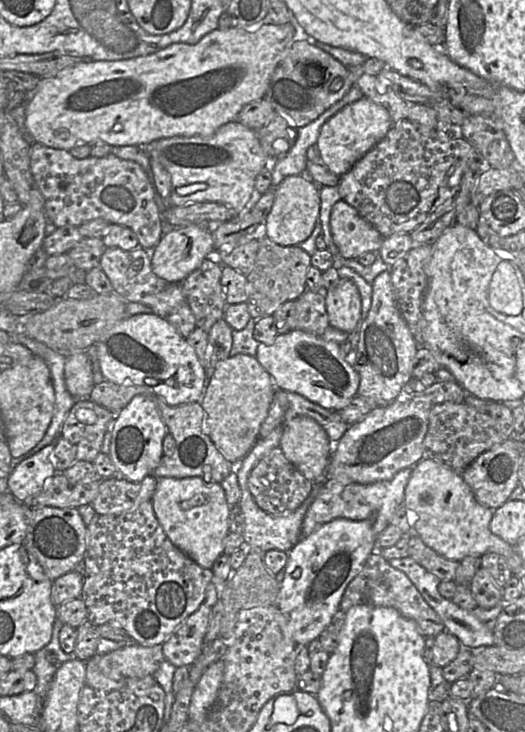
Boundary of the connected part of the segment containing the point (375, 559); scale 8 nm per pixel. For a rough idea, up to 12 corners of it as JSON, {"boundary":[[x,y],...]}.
{"boundary":[[378,552],[346,587],[340,610],[397,609],[426,638],[445,631],[411,580]]}

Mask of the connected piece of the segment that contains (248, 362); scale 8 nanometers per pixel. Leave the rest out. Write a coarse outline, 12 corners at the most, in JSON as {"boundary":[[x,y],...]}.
{"boundary":[[254,356],[216,363],[201,405],[228,461],[254,447],[277,389]]}

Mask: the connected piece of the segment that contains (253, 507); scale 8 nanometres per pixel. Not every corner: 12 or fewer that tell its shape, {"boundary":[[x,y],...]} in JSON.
{"boundary":[[241,490],[242,532],[250,550],[289,552],[313,496],[283,516]]}

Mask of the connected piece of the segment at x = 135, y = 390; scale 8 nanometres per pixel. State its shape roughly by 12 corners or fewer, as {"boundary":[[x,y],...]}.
{"boundary":[[97,383],[89,399],[117,415],[144,389]]}

